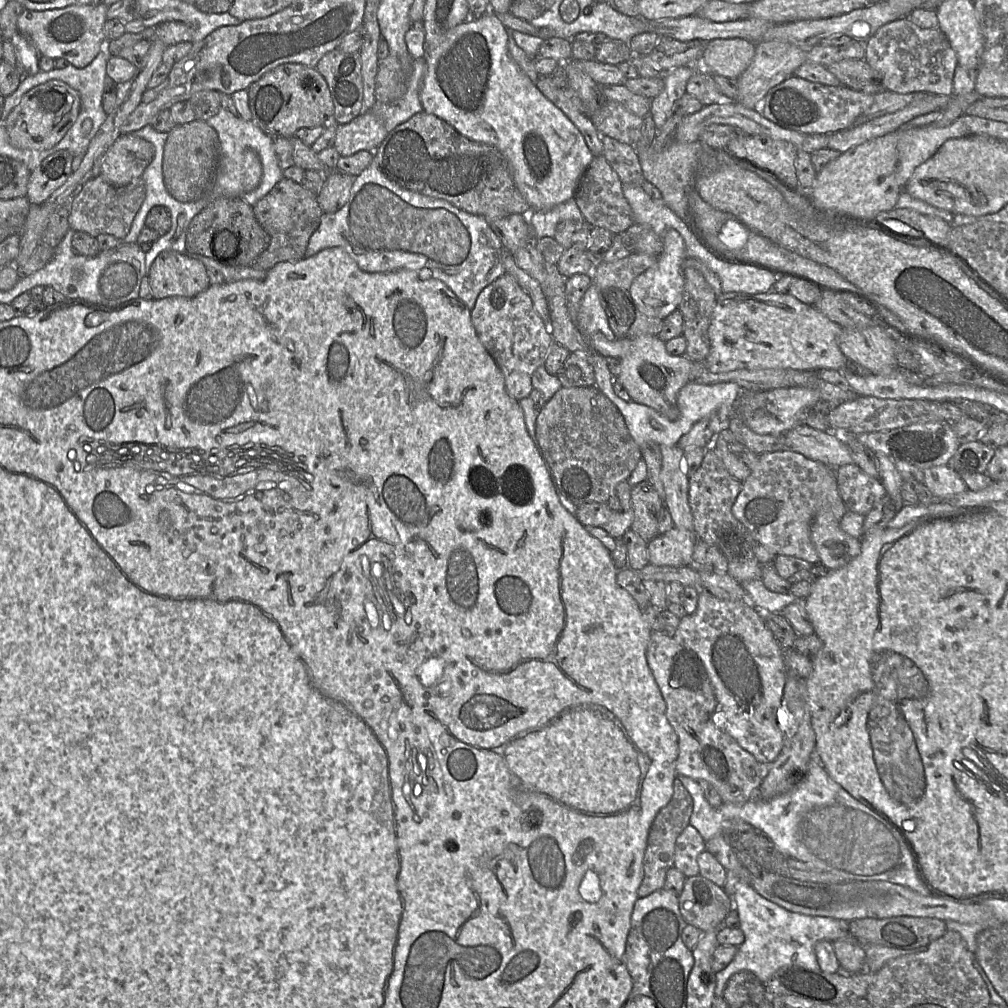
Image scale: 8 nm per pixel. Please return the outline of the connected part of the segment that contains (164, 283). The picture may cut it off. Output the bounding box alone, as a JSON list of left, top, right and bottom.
[148,250,210,300]

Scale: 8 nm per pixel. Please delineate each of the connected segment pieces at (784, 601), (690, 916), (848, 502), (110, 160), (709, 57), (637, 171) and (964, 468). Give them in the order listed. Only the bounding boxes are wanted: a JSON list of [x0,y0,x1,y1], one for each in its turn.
[[740,579,797,613],[678,875,734,933],[836,463,886,516],[100,133,154,186],[701,38,755,79],[600,134,646,186],[947,440,995,473]]

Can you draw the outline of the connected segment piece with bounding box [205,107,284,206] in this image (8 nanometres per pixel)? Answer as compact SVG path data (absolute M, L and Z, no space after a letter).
M222 107L218 113L205 121L218 134L221 156L230 157L233 154L242 154L246 149L254 150L260 157L262 164L262 178L259 186L252 192L243 196L243 200L253 206L262 199L283 177L283 170L279 167L274 150L274 138L268 136L258 128L252 120L245 121L239 116L234 116Z

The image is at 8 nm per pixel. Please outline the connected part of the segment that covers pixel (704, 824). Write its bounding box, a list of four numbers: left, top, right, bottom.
[677,752,929,895]

